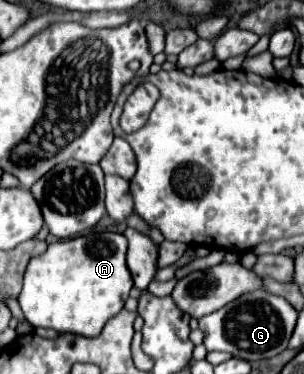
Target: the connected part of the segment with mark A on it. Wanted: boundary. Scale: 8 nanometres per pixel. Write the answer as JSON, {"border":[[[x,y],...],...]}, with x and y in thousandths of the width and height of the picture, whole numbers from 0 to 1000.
{"border":[[[385,620],[286,626],[240,642],[161,652],[161,663],[141,679],[102,690],[76,738],[63,813],[89,861],[109,866],[115,877],[174,877],[188,888],[234,888],[260,898],[326,898],[352,856],[365,856],[378,840],[405,829],[411,802],[424,797],[424,775],[438,765],[431,727],[411,706],[411,674],[418,642],[405,626]]]}

